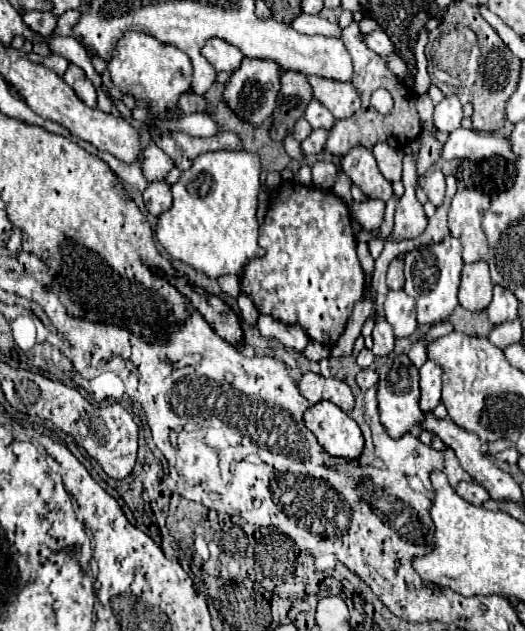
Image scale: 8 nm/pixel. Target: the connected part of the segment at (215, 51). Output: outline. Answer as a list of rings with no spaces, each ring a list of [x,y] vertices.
[[[212,38],[204,44],[202,56],[212,64],[212,68],[216,72],[222,72],[222,70],[224,72],[234,72],[244,58],[242,52],[236,46],[228,44],[224,40],[218,40],[218,38]]]

